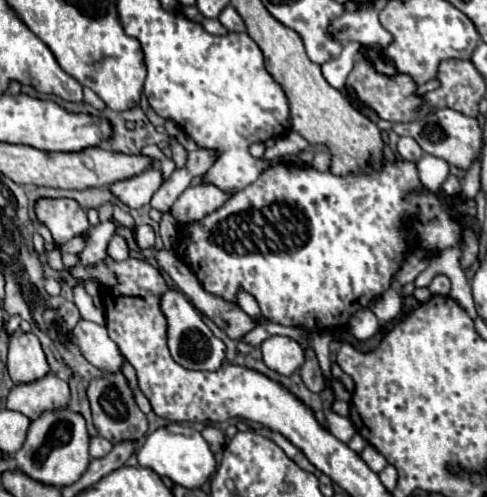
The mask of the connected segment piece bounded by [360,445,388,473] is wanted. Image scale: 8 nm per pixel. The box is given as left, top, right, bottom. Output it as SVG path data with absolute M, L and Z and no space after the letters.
M368 445L368 447L360 453L360 457L364 459L364 463L366 463L374 473L380 473L380 471L388 465L388 461L386 461L372 445Z

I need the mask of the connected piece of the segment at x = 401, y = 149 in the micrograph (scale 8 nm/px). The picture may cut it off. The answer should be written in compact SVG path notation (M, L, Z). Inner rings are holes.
M400 137L400 141L398 141L398 155L404 157L404 159L418 161L422 157L422 149L412 137Z

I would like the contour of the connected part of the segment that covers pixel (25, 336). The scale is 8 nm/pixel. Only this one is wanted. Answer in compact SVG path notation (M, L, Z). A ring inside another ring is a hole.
M16 329L8 337L8 373L14 383L30 383L50 371L42 345L34 333Z

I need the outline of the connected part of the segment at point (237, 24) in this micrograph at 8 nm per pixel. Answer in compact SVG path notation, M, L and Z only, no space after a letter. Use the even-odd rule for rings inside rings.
M226 7L222 13L220 13L220 23L228 29L228 31L236 31L236 33L240 33L240 31L244 31L244 21L242 21L242 17L236 13L236 9L234 7Z

